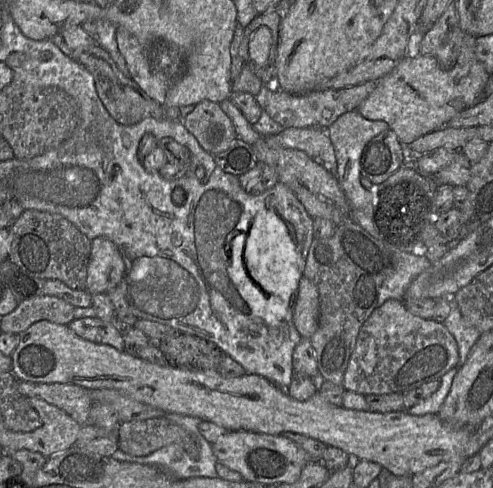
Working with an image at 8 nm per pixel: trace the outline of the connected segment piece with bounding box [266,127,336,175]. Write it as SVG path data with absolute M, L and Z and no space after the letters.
M320 127L288 128L266 137L272 147L304 151L309 157L336 175L336 156L327 129Z

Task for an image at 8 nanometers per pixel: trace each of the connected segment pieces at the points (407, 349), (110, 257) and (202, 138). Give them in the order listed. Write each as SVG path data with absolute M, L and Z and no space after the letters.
M388 300L363 324L344 374L345 390L362 395L405 393L439 380L459 362L458 345L444 323L412 315L402 300Z
M105 237L91 240L87 269L87 291L108 293L118 287L125 274L125 265L118 247Z
M217 102L196 104L182 123L203 150L213 156L227 150L238 138L231 119Z

